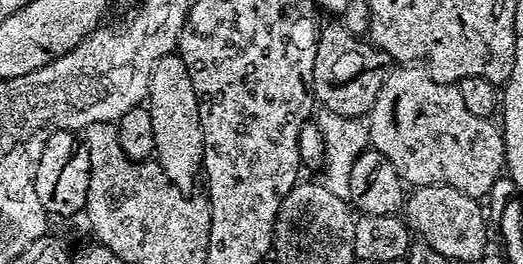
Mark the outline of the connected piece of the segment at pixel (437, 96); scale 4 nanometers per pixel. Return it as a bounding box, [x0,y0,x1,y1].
[368,63,506,199]

